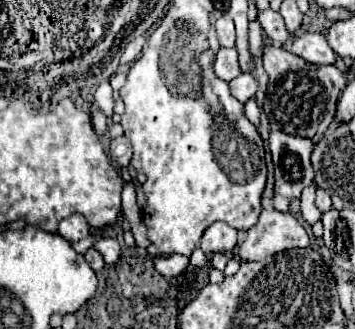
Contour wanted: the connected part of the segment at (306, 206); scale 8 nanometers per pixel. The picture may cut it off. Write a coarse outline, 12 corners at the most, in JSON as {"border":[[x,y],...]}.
{"border":[[315,184],[301,194],[301,216],[315,224],[321,218],[315,206]]}

